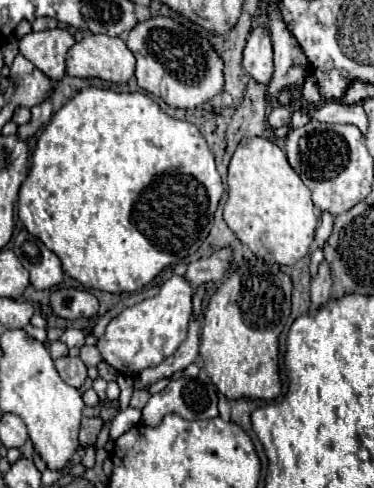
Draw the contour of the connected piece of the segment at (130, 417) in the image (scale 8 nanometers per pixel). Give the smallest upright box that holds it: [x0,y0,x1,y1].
[110,407,142,442]

